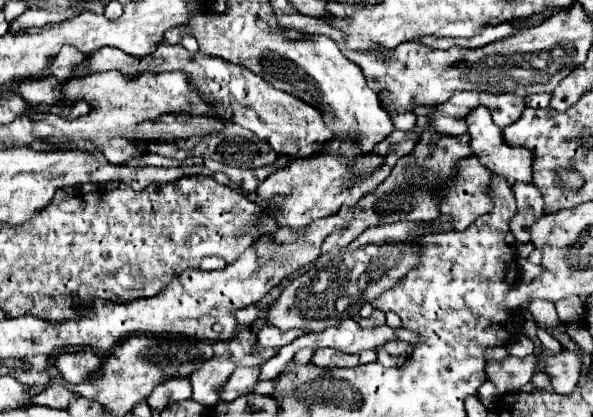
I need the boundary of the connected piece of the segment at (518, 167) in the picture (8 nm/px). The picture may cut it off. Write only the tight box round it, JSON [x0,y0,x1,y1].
[467,107,533,183]

